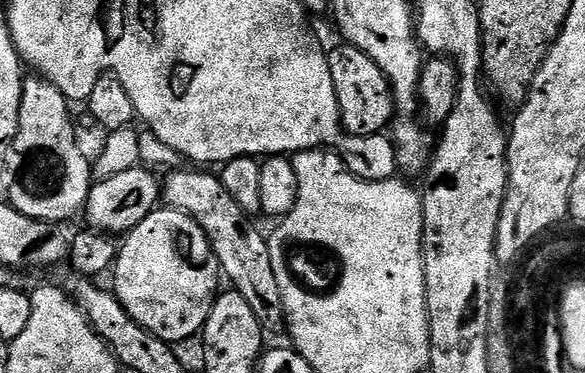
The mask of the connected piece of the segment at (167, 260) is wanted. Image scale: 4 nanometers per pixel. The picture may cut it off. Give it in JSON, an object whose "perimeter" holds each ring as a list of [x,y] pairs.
{"perimeter":[[[157,207],[122,238],[113,266],[113,292],[146,333],[168,343],[198,338],[221,286],[221,270],[205,231],[187,213]]]}

